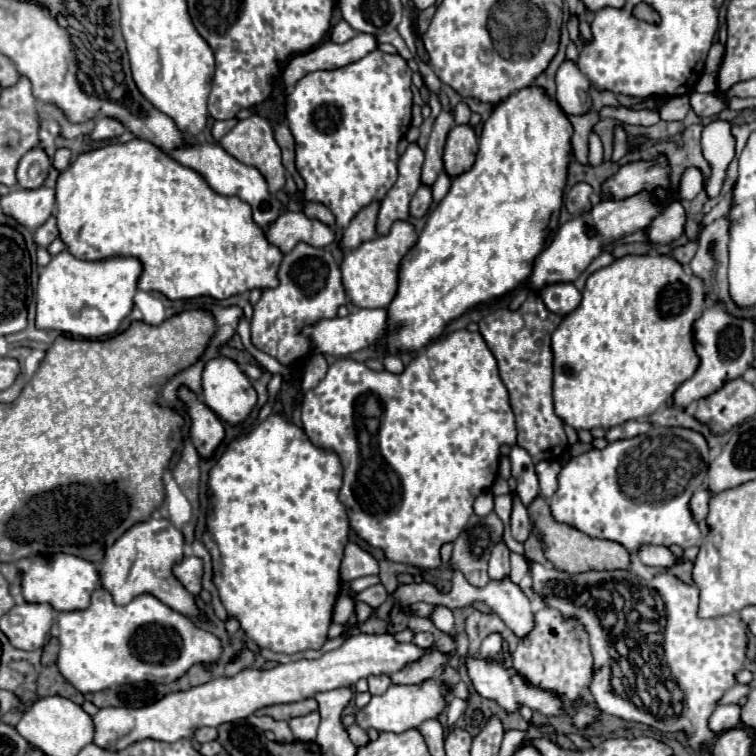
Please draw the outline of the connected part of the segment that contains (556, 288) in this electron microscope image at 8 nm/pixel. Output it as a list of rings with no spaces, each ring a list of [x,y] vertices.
[[[573,283],[547,285],[539,295],[541,295],[545,307],[549,311],[561,315],[561,317],[571,313],[579,305],[579,301],[581,301],[581,293],[575,289]]]

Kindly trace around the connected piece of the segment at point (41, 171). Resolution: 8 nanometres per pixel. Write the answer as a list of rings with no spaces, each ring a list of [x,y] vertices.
[[[41,147],[31,149],[29,153],[25,153],[19,161],[17,167],[17,183],[21,189],[37,189],[43,185],[43,181],[47,179],[49,173],[49,157],[45,155],[45,151]]]

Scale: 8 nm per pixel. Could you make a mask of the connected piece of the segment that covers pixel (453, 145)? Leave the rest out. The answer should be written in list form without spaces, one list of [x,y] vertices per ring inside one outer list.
[[[455,125],[449,131],[445,153],[443,153],[443,165],[445,173],[455,179],[461,173],[469,171],[475,163],[477,155],[477,137],[475,131],[469,125]]]

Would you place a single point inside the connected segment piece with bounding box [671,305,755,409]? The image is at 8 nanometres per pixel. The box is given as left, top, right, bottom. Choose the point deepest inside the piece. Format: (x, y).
(725, 344)

